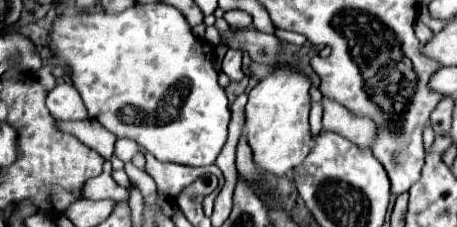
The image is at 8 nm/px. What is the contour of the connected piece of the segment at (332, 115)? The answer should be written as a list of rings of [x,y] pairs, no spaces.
[[[323,96],[323,132],[335,132],[357,144],[361,150],[373,146],[377,138],[377,124],[371,118],[361,118],[349,112],[339,102]]]

